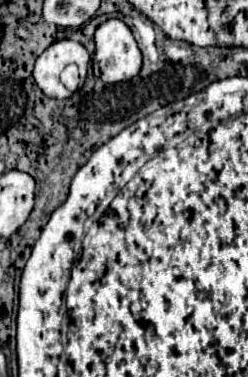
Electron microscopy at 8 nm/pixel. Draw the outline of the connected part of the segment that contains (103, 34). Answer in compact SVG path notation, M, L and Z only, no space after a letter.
M117 17L95 29L93 71L105 83L127 81L141 69L141 51L131 29Z

